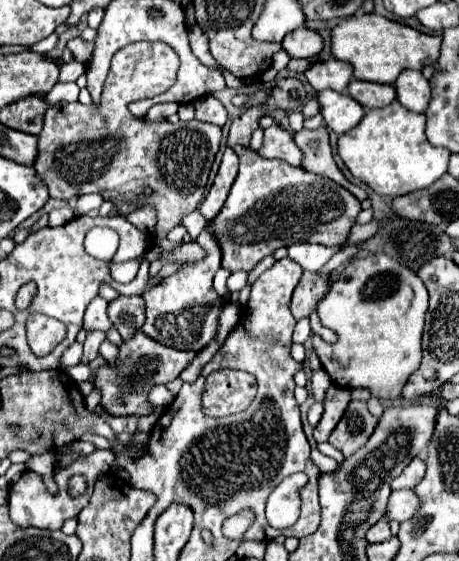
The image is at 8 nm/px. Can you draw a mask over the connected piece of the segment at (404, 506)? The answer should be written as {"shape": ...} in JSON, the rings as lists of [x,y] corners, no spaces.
{"shape":[[[396,491],[390,495],[388,507],[386,507],[386,517],[390,521],[406,521],[414,515],[414,511],[418,509],[418,497],[414,495],[414,491]]]}

